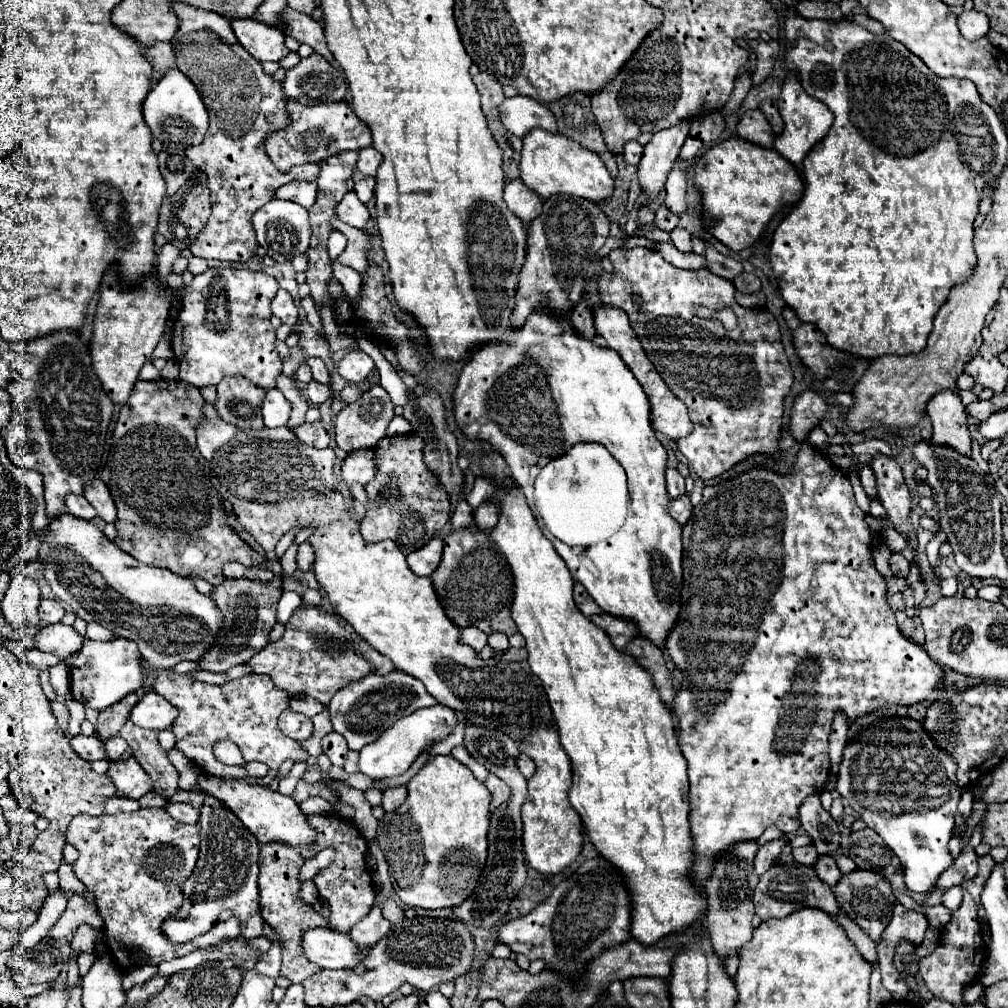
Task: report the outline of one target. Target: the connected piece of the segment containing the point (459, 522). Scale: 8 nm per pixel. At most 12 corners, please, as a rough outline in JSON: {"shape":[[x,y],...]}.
{"shape":[[460,501],[452,515],[452,529],[472,523],[472,507]]}

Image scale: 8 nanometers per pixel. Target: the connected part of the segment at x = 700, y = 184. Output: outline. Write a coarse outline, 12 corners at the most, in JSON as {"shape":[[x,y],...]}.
{"shape":[[730,137],[700,155],[702,227],[758,243],[802,177],[774,149]]}

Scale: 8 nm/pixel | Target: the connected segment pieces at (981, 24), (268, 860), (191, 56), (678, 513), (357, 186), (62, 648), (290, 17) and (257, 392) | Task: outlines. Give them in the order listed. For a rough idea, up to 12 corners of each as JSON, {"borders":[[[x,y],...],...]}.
{"borders":[[[972,9],[958,17],[960,33],[968,41],[988,35],[984,13]],[[260,845],[260,913],[282,941],[282,971],[300,983],[320,971],[302,933],[328,925],[302,903],[304,859]],[[172,3],[176,67],[210,129],[186,151],[212,215],[194,257],[248,261],[252,215],[318,165],[280,173],[282,85],[218,13]],[[688,495],[670,501],[670,515],[680,523],[692,515]],[[354,171],[354,191],[362,203],[374,195],[374,177]],[[54,623],[34,637],[34,647],[66,659],[80,651],[74,627]],[[292,9],[282,13],[286,35],[334,61],[324,25]],[[222,379],[216,411],[240,429],[262,429],[266,391],[248,379]]]}

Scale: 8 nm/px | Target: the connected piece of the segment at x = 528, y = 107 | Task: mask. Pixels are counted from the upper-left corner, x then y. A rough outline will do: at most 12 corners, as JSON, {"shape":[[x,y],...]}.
{"shape":[[530,97],[504,99],[504,127],[524,137],[534,127],[556,131],[552,111]]}

